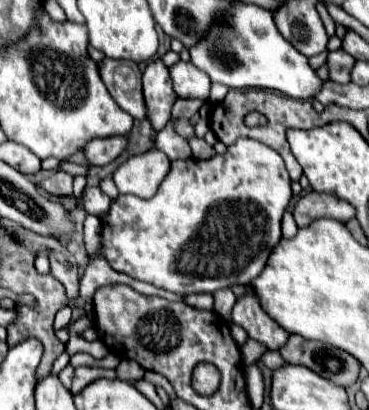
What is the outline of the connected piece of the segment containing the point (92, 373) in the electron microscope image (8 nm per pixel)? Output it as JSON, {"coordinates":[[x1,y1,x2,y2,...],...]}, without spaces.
{"coordinates":[[82,366,82,368,76,368,76,374,74,374,74,382,72,382,72,388,70,392,72,394,78,394,82,388,86,388,90,382,98,380,98,378,116,378,116,372,114,370,108,370,108,368,88,368,88,366]]}

